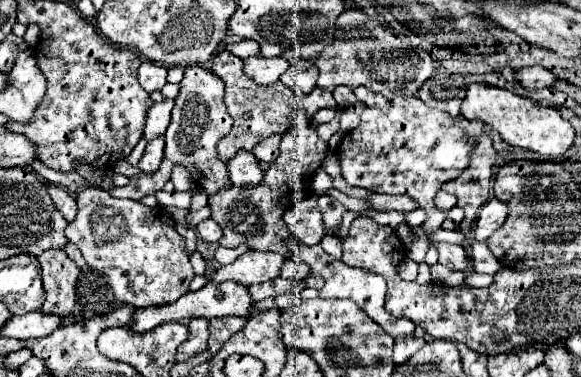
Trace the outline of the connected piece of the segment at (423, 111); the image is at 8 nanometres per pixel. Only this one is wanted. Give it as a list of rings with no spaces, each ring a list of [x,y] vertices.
[[[397,94],[391,100],[389,112],[365,108],[361,124],[343,136],[337,148],[341,176],[347,184],[371,192],[411,196],[419,208],[427,208],[427,222],[423,228],[435,232],[441,228],[447,214],[433,206],[433,198],[445,182],[459,178],[469,166],[469,156],[483,134],[483,126],[481,120],[467,120],[463,116],[453,118],[443,110],[429,108],[415,96]]]

